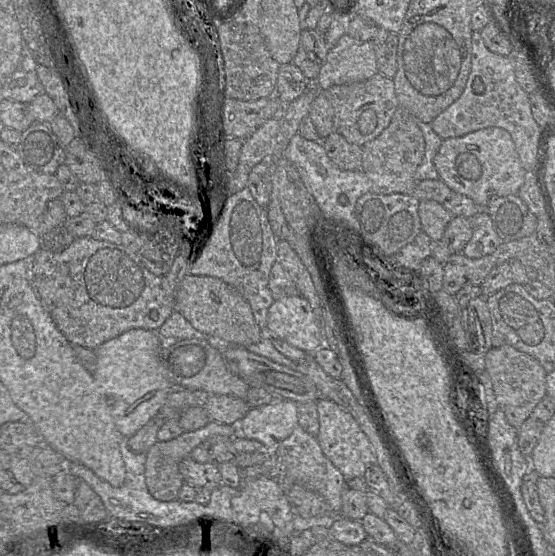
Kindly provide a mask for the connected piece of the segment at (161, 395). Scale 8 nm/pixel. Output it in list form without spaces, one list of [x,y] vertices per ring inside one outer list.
[[[134,328],[94,349],[97,360],[92,376],[107,400],[117,431],[125,438],[156,416],[165,402],[170,381],[160,358],[163,342],[157,331]]]

